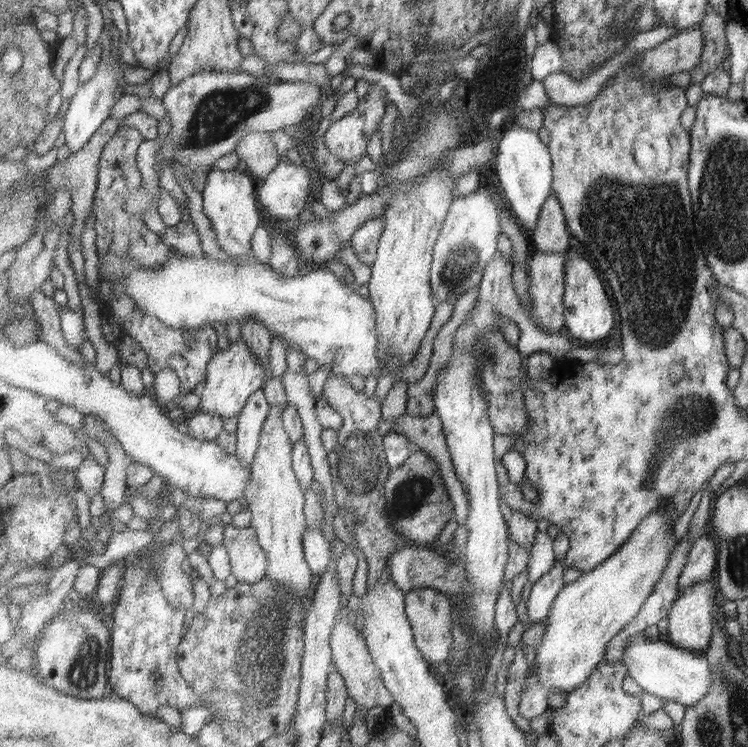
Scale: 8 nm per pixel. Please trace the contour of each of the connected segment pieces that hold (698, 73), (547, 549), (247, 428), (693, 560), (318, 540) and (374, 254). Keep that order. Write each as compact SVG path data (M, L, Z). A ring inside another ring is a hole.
M711 4L707 6L705 12L706 18L700 25L703 36L705 36L705 48L703 49L703 57L699 59L697 66L690 70L693 84L702 84L709 73L722 67L723 60L731 56L731 48L729 48L727 38L729 20L725 21L725 18L721 18Z
M547 531L537 532L535 544L529 551L526 570L528 580L535 584L542 576L549 574L549 570L557 564L558 558L555 554L554 539Z
M263 389L254 392L244 408L241 416L237 417L237 442L236 455L241 458L243 466L250 468L255 460L261 442L263 430L272 405L267 402Z
M706 534L694 541L689 558L679 577L679 594L701 582L716 579L718 544Z
M320 528L309 529L304 536L305 558L313 574L323 576L331 564L331 543Z
M377 218L368 221L361 226L351 240L353 250L357 252L357 257L361 262L373 267L378 258L378 247L383 232L385 231L385 218Z

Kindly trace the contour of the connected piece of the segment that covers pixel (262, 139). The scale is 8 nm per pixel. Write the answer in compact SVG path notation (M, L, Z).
M271 131L246 134L237 144L239 169L261 180L279 166L281 153L273 141Z

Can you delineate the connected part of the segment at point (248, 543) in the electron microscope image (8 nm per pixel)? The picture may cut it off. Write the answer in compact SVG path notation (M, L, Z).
M224 526L222 544L229 551L233 575L237 581L255 584L266 578L269 556L259 544L257 531Z

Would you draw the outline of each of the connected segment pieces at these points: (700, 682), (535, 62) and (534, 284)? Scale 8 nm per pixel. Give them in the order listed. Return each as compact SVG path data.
M635 633L629 637L622 662L627 664L629 676L643 688L644 692L661 697L665 701L680 703L685 708L702 702L709 689L713 687L711 664L703 652L688 651L665 641L651 643L643 633Z
M550 40L537 47L529 64L532 80L543 81L550 74L563 73L563 70L567 70L567 63L557 43Z
M534 248L528 258L527 278L529 284L529 295L531 300L531 312L529 316L541 322L541 326L553 335L559 336L565 327L565 302L566 294L566 254L545 253Z

